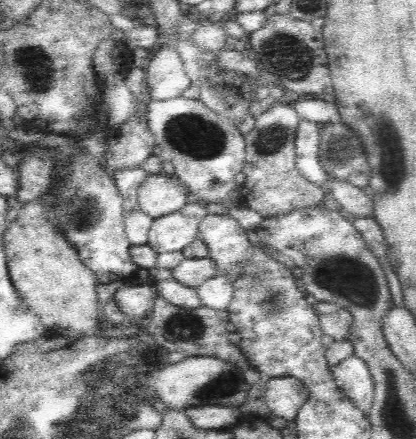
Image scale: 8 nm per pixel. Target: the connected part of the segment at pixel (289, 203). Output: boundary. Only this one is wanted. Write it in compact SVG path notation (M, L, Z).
M274 103L255 119L254 128L244 135L245 161L241 172L246 175L246 180L240 186L238 202L264 217L281 215L296 209L320 208L324 202L324 194L326 193L324 190L327 188L303 178L294 164L296 162L294 140L296 140L296 128L298 128L300 119L295 108L290 104Z

